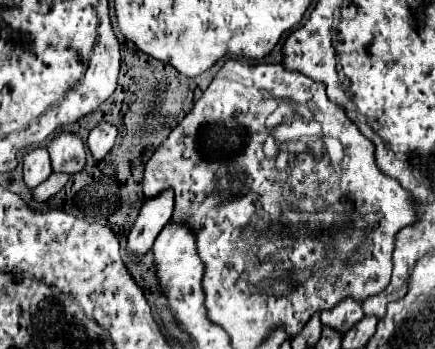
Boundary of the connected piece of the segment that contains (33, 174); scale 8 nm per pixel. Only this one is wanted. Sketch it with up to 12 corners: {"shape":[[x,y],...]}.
{"shape":[[47,147],[23,153],[25,183],[35,189],[51,175]]}

